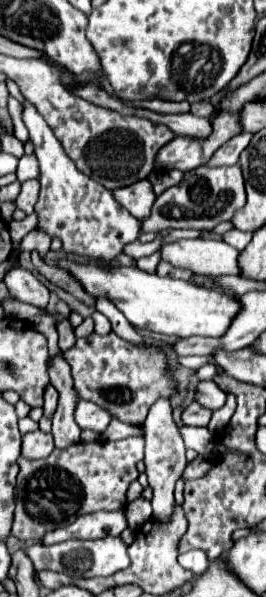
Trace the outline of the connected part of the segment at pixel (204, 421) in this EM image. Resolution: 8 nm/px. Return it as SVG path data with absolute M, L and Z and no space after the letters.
M193 402L183 410L183 422L187 426L207 426L211 420L211 414L213 414L213 410Z

